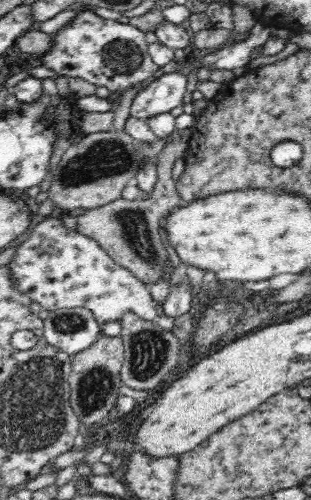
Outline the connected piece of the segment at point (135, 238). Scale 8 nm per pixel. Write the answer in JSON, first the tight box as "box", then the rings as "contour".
{"box":[76,129,188,284],"contour":[[[175,129],[171,133],[172,142],[168,142],[157,160],[157,174],[159,175],[154,191],[150,193],[149,199],[129,201],[120,197],[110,204],[102,205],[95,209],[88,209],[86,213],[76,217],[77,230],[85,236],[96,240],[102,250],[114,260],[116,264],[128,269],[141,283],[154,284],[163,277],[163,272],[167,266],[166,249],[162,245],[160,237],[160,227],[158,219],[176,209],[182,207],[182,199],[178,195],[176,183],[172,179],[171,172],[175,160],[183,158],[188,143],[183,142],[180,136],[180,129]]]}

